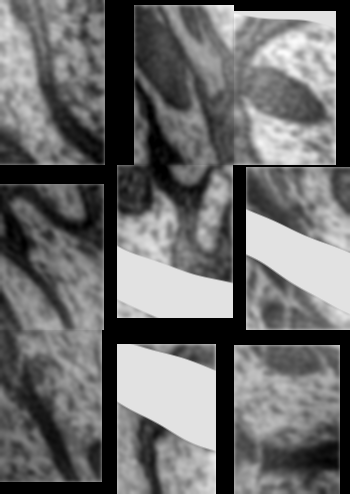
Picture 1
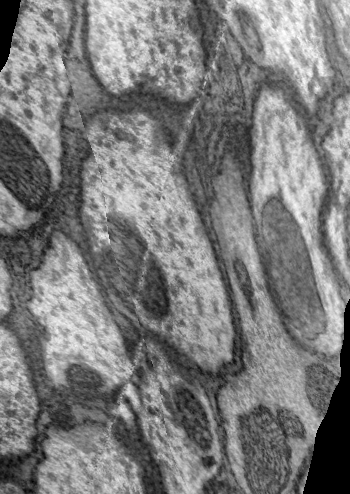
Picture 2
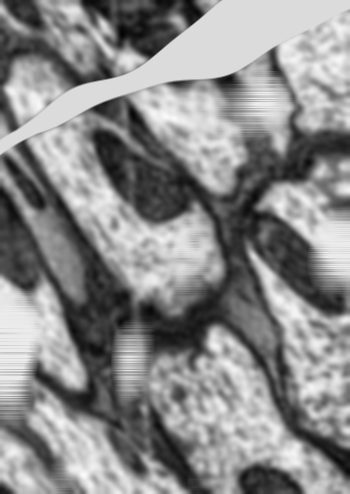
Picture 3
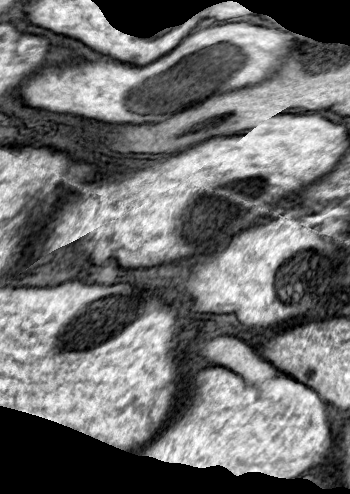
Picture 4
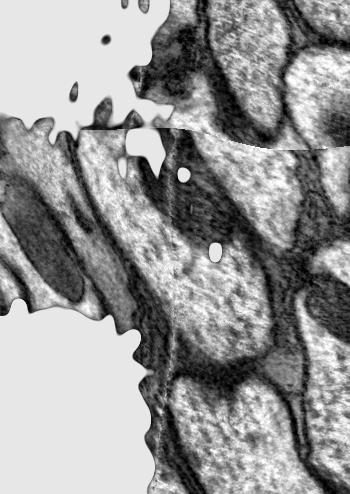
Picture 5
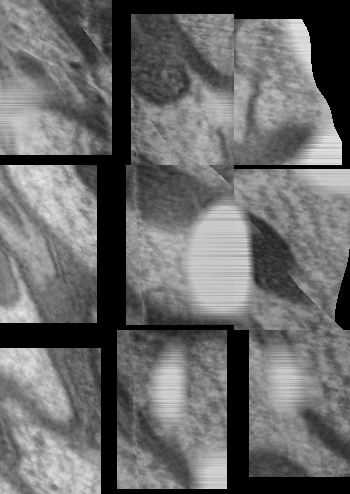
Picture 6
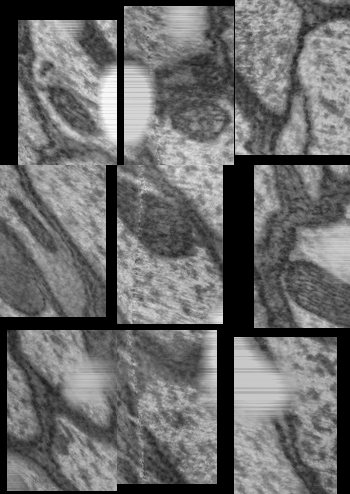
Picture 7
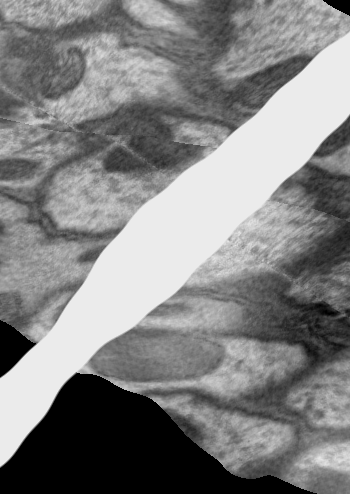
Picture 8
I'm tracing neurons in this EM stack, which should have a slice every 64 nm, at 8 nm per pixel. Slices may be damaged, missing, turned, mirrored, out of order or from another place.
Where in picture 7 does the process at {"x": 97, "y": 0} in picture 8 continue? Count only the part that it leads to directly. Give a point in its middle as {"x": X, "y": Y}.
{"x": 264, "y": 33}

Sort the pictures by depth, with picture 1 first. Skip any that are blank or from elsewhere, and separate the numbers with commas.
1, 6, 4, 8, 7, 3, 2, 5

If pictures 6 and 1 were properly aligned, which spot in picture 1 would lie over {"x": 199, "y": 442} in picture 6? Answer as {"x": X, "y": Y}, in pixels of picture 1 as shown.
{"x": 73, "y": 415}

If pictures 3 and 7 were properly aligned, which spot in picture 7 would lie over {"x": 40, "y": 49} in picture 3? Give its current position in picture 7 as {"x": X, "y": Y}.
{"x": 96, "y": 157}

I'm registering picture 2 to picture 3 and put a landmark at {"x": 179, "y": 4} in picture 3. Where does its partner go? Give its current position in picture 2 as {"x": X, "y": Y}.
{"x": 44, "y": 392}

